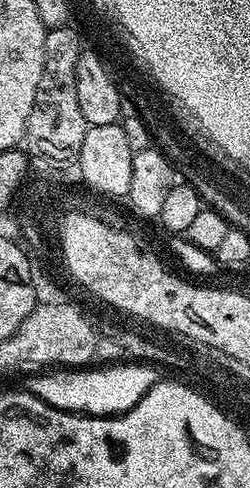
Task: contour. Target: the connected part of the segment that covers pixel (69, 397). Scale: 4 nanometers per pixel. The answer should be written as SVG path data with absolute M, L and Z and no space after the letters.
M143 361L126 362L105 367L69 367L28 374L24 378L23 387L26 392L59 410L84 413L91 417L118 416L135 406L149 388L161 379L158 368L152 364Z

